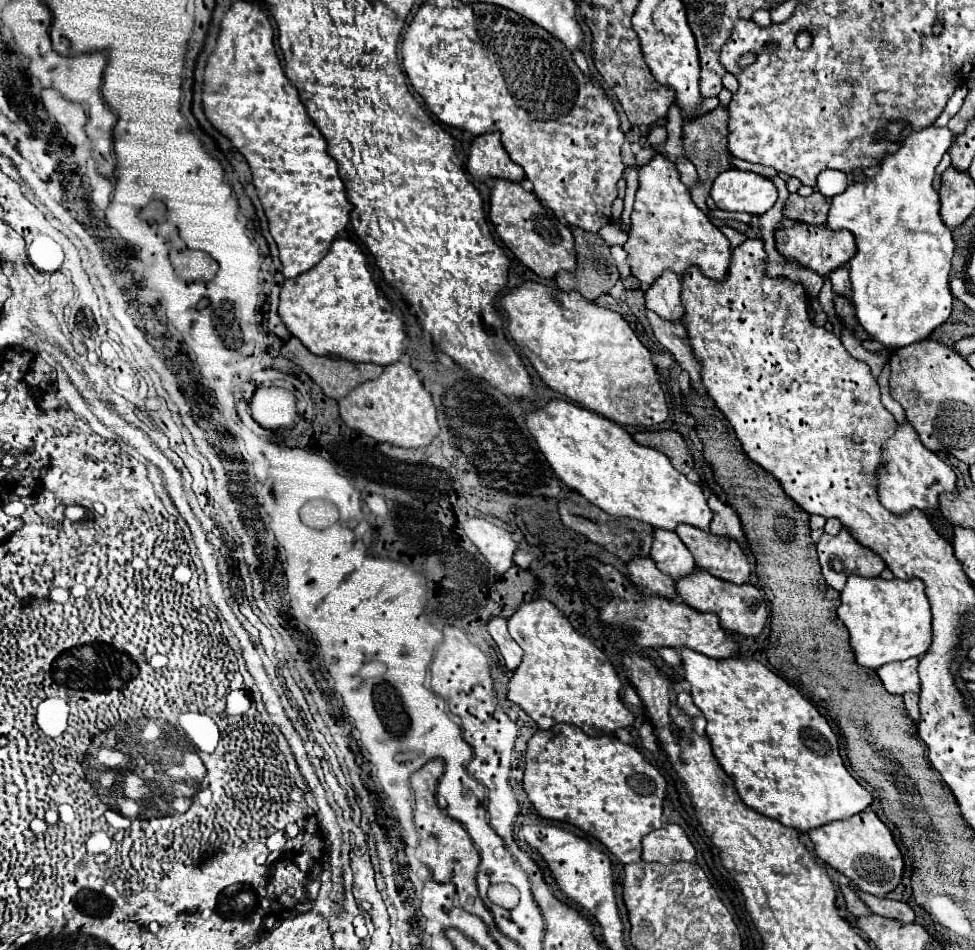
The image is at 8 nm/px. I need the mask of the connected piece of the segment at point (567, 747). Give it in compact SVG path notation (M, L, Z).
M560 723L546 731L536 731L528 741L526 751L526 773L524 791L536 807L538 815L544 819L566 821L580 827L588 835L600 839L610 853L614 853L624 865L642 859L642 839L652 831L662 827L662 801L666 797L666 779L652 767L640 751L632 745L622 743L616 735L588 737L576 725Z

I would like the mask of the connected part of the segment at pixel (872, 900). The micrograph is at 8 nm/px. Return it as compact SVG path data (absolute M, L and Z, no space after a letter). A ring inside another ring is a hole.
M854 885L854 891L856 891L856 895L870 907L872 913L882 915L882 917L892 917L892 919L898 919L898 921L904 921L904 923L912 923L912 921L914 921L914 911L912 911L912 907L910 907L908 903L864 893L864 891L858 889L856 885Z

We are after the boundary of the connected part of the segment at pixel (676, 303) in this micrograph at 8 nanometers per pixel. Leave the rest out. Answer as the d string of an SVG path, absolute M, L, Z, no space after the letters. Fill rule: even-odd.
M664 271L646 289L646 307L664 319L682 319L680 303L680 277L674 271Z

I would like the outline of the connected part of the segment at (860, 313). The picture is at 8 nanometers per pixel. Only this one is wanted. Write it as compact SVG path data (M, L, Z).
M930 125L922 131L914 131L904 137L896 155L888 155L876 167L864 169L866 183L850 181L844 193L832 197L826 225L834 231L848 229L856 239L856 255L848 263L856 317L866 333L874 341L882 343L888 353L930 337L932 331L952 313L950 263L954 257L954 239L950 229L940 219L938 191L932 183L942 155L952 145L952 137L954 135L948 127Z

